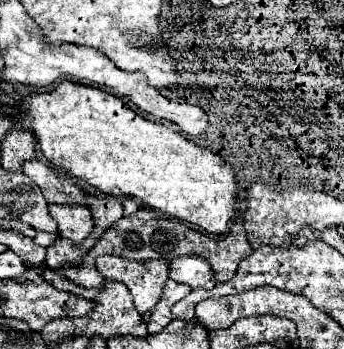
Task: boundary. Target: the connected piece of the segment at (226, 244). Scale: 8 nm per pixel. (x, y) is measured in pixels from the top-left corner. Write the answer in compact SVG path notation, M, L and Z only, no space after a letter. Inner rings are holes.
M141 207L137 213L133 213L129 217L123 217L113 227L109 227L103 233L103 237L95 243L95 247L85 255L83 263L79 267L65 267L63 275L67 279L71 279L73 283L79 283L81 287L101 289L103 277L95 269L95 259L103 253L125 257L125 259L131 259L131 261L149 261L149 259L171 261L179 255L199 255L199 257L203 257L211 263L217 281L231 281L239 263L241 263L241 259L251 255L253 249L247 241L243 219L237 219L235 223L231 223L231 229L227 231L227 235L207 235L205 231L191 229L185 223L177 223L175 219L167 219L167 217L157 219L157 213L153 209Z

